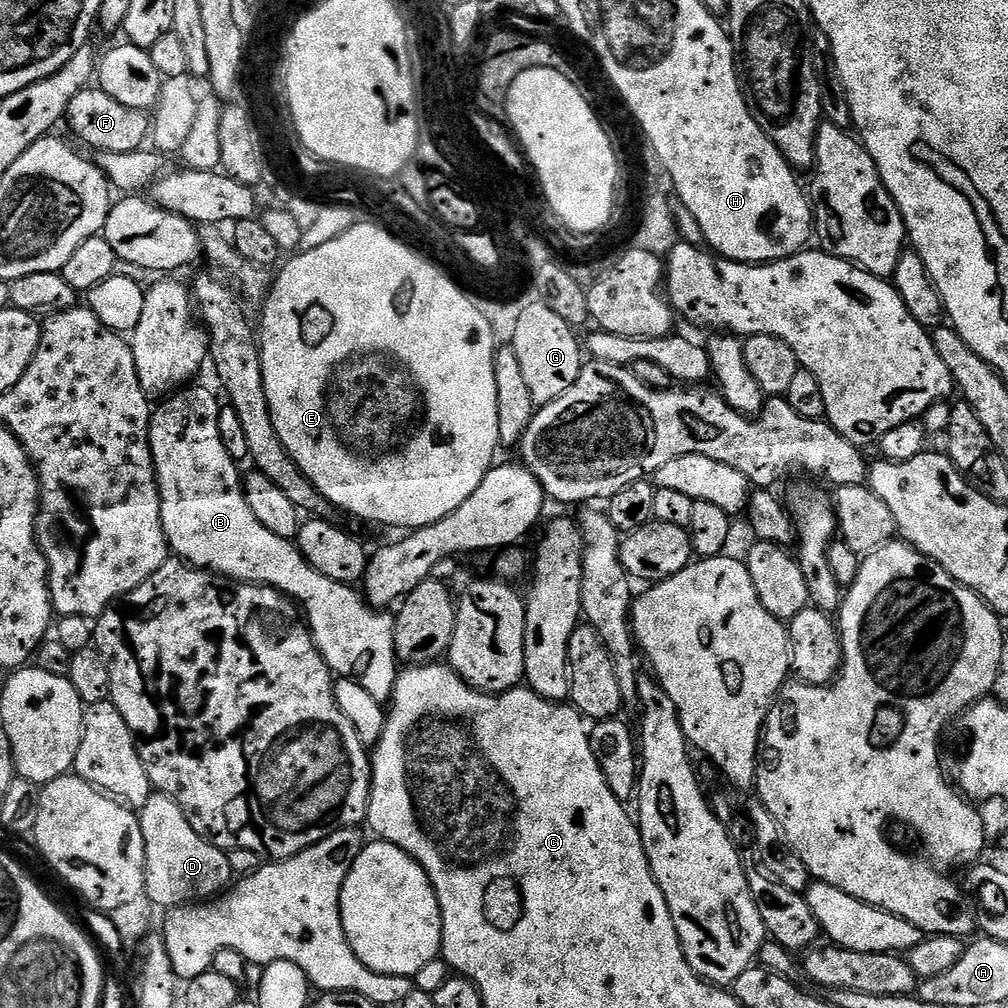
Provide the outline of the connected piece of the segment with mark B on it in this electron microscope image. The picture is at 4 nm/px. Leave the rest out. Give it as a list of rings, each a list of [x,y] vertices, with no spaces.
[[[184,386],[172,392],[163,402],[157,403],[150,422],[150,446],[156,467],[156,484],[160,488],[162,526],[169,549],[194,568],[207,568],[230,580],[274,588],[295,601],[299,607],[301,604],[308,615],[306,623],[312,633],[312,641],[333,673],[340,678],[359,680],[379,704],[387,705],[391,701],[398,675],[395,619],[391,615],[387,616],[387,611],[373,608],[353,585],[339,584],[326,578],[326,574],[314,570],[314,566],[307,564],[293,541],[278,538],[278,534],[258,522],[254,510],[250,510],[250,502],[246,502],[244,497],[242,472],[236,469],[239,468],[237,461],[226,454],[226,446],[222,446],[222,434],[218,434],[221,401],[216,401],[215,394],[208,388],[192,387]]]

